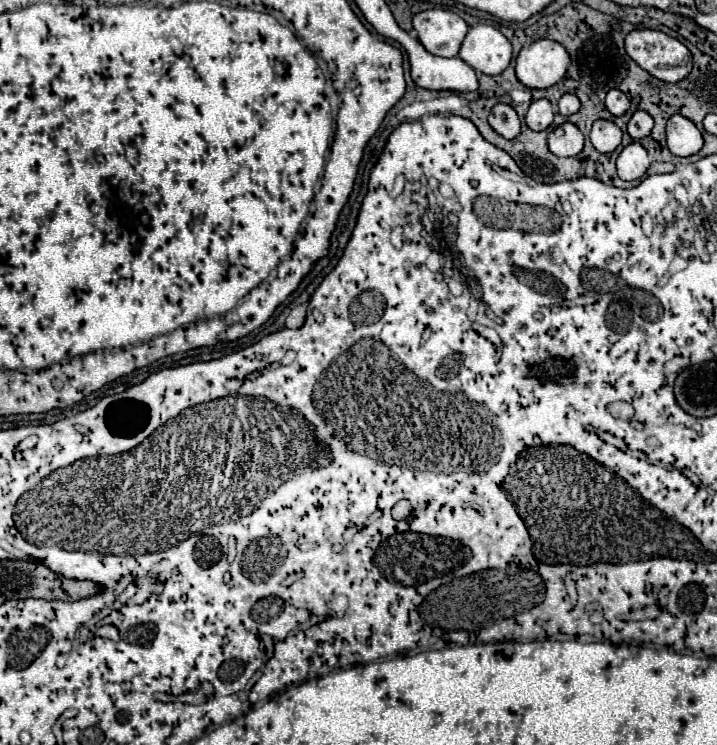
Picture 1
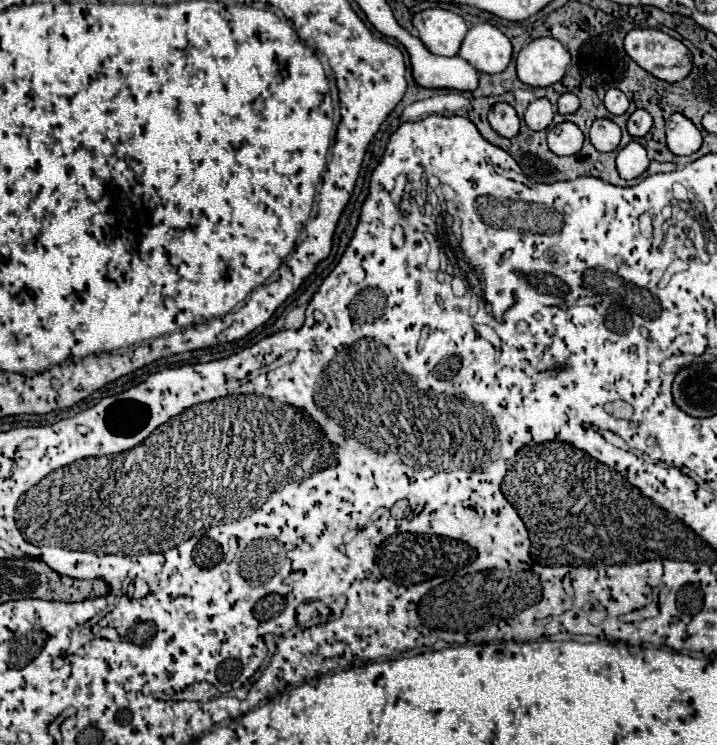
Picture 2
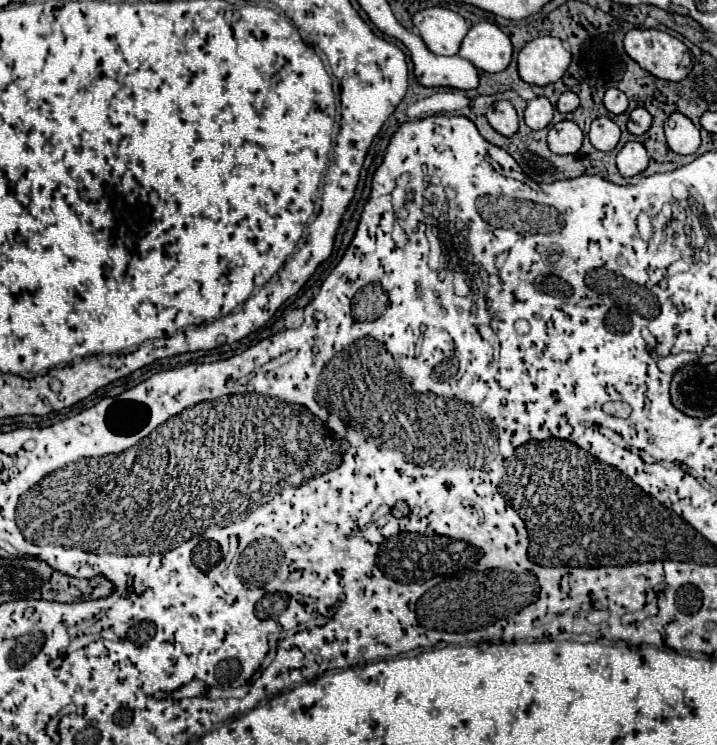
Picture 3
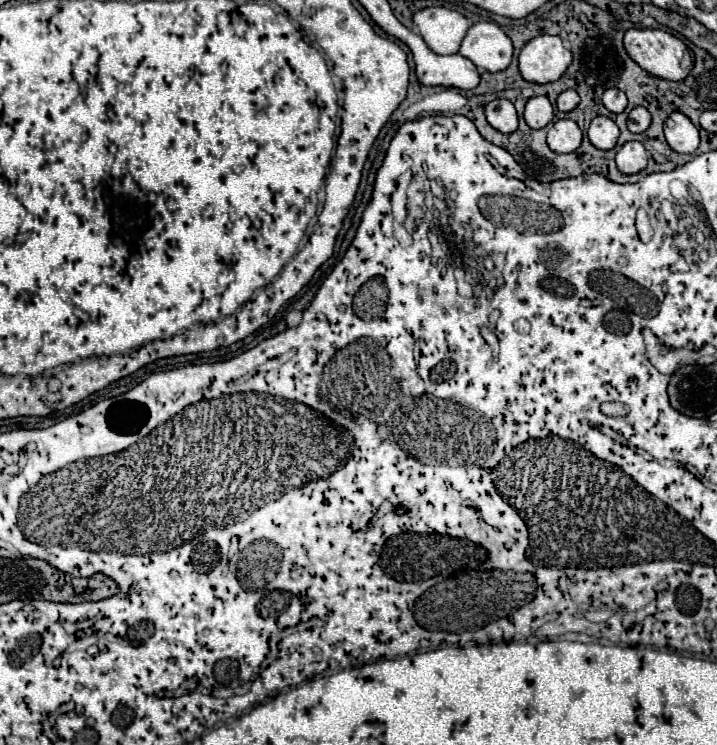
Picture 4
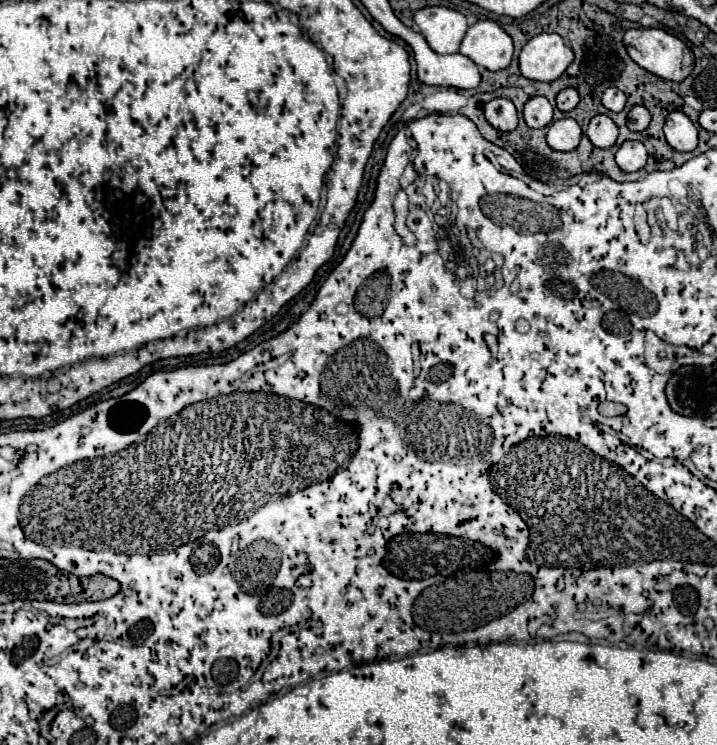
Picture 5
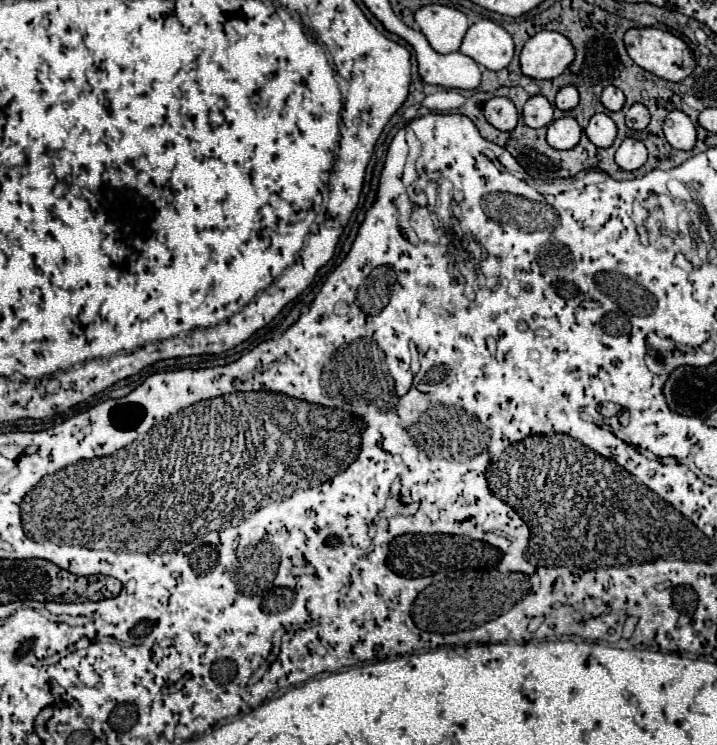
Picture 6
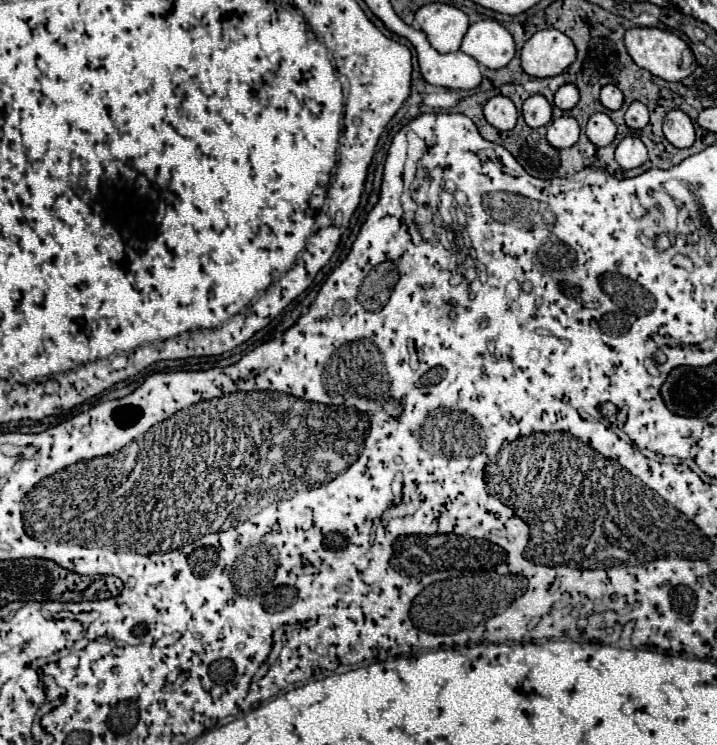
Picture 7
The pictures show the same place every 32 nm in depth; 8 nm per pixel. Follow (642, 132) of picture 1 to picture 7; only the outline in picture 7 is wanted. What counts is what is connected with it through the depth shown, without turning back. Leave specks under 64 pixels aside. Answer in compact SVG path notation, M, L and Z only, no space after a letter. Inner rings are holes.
M632 102L626 112L626 126L632 130L640 130L648 124L648 108L642 102Z

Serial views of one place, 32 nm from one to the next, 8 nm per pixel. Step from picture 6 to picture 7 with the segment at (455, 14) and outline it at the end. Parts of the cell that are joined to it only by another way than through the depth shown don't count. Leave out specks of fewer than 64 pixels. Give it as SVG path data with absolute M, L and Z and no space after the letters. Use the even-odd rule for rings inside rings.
M426 4L416 12L416 22L428 36L428 42L440 54L456 52L468 30L468 18L462 10L446 4Z

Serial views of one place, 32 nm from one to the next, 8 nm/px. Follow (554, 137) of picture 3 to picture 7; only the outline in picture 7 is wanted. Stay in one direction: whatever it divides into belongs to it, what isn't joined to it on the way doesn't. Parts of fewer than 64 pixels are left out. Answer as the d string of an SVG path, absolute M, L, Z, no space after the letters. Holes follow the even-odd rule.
M562 116L562 118L552 120L548 126L548 134L546 134L548 142L560 150L576 144L578 136L580 136L580 126L572 116Z

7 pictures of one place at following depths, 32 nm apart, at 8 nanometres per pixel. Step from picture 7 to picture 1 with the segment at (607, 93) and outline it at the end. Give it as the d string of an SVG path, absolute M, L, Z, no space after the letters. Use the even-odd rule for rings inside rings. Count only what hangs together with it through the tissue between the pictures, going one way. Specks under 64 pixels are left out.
M610 90L608 96L606 96L606 108L610 110L612 116L622 116L622 114L628 112L630 100L626 98L624 92L620 92L620 90Z

